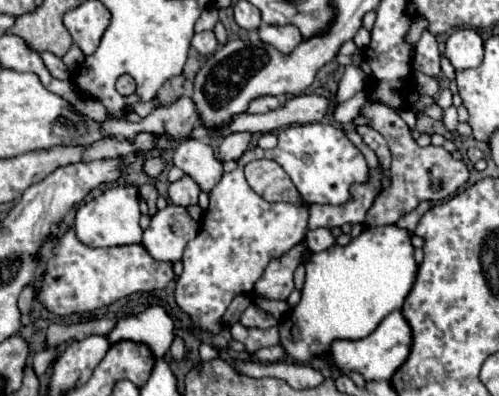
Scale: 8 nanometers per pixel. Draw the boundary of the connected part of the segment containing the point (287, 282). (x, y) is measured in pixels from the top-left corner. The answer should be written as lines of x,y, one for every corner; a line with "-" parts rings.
300,243
292,251
282,255
280,259
270,261
270,265
262,273
262,277
256,281
254,293
270,297
270,299
286,301
288,295
294,291
292,275
294,275
294,269
298,267
298,263
302,263
304,249
306,249
306,245

